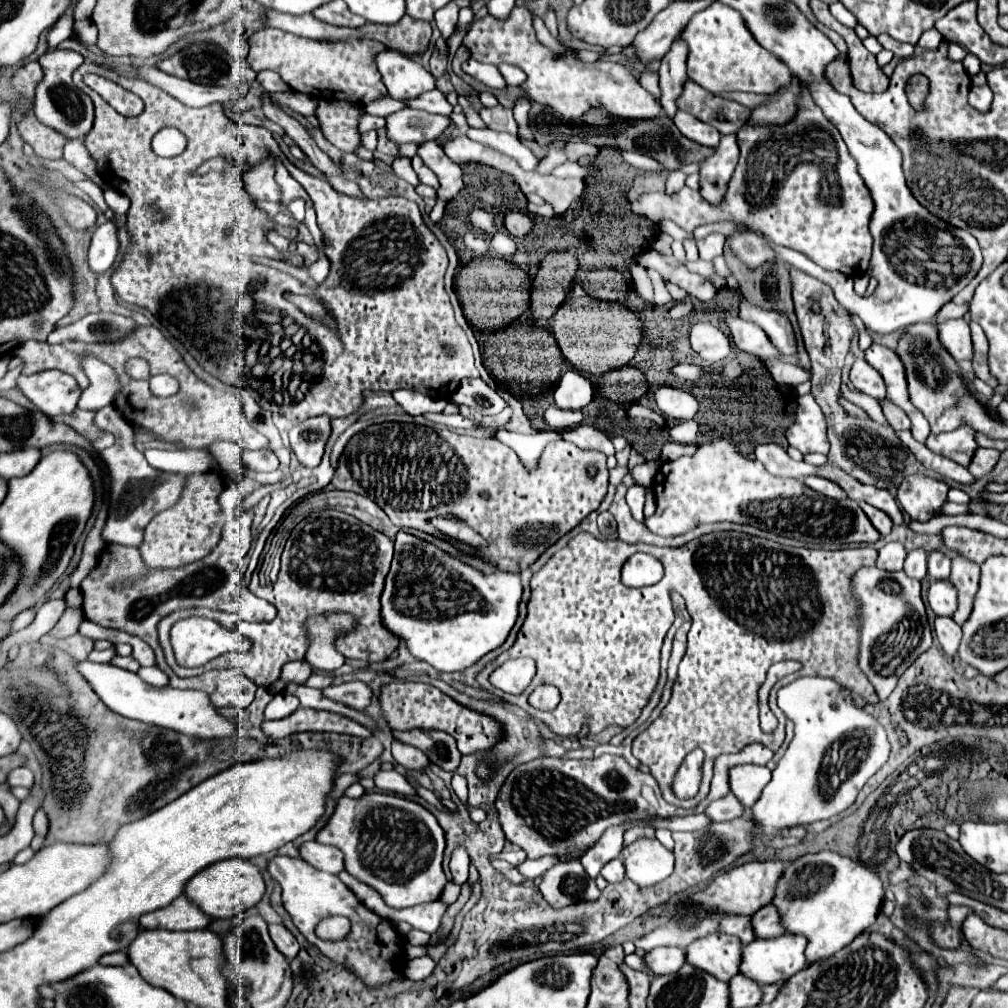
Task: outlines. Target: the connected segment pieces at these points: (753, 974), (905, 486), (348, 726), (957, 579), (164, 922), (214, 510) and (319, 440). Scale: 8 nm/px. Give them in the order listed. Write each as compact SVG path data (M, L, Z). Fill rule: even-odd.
M781 935L777 939L755 939L743 949L739 973L753 979L759 985L783 983L785 979L793 977L793 973L807 967L807 959L803 951L805 951L805 937L801 935Z
M907 475L899 485L897 499L905 513L915 521L929 521L935 515L941 515L943 505L947 503L949 485L925 477L925 475Z
M299 707L293 715L279 719L279 721L265 721L261 725L263 733L273 739L289 737L293 733L303 733L303 731L329 731L329 733L345 733L345 735L355 735L355 737L371 737L371 731L345 717L337 715L331 711L317 711L317 709L303 709Z
M957 555L957 557L953 557L953 567L951 567L949 579L957 589L957 601L959 601L959 607L953 613L953 619L959 625L963 625L973 611L973 599L979 591L979 567Z
M181 895L171 905L157 909L153 913L145 913L141 917L141 929L167 929L167 931L189 931L189 929L205 929L211 919L199 911L193 903Z
M219 473L189 475L185 479L179 501L169 509L157 513L145 527L145 541L143 547L139 549L145 565L173 569L173 567L199 561L215 549L221 537L221 527L225 523L225 517L217 503L217 497L225 488L224 485L224 480Z
M319 415L305 419L289 431L291 449L305 467L317 467L323 459L329 435L331 435L331 417Z

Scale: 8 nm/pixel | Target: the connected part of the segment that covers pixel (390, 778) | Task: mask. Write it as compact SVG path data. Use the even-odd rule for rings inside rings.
M391 769L391 771L379 771L375 777L375 787L379 791L385 791L385 793L397 793L397 795L403 795L403 797L411 797L411 799L417 799L417 793L413 789L413 785L407 781L407 777L403 773L399 773L397 769Z

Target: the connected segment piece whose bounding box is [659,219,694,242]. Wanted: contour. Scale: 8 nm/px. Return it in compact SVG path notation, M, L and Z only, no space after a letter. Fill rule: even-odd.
M664 219L659 223L659 225L663 232L670 235L676 241L683 242L688 237L694 238L692 234L686 233L686 231L681 229L676 223L671 220Z

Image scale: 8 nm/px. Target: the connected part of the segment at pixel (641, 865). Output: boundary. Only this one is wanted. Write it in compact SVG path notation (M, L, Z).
M637 839L635 843L623 847L621 859L627 877L639 887L657 885L673 871L673 853L657 839Z

